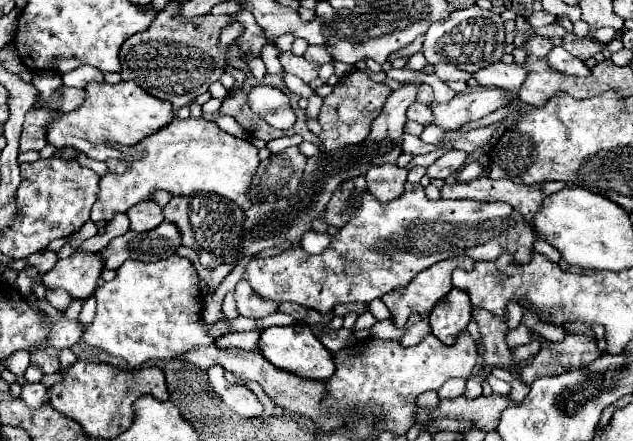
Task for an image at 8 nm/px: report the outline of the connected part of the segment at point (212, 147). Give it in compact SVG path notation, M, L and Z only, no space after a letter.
M177 119L171 121L171 125L165 125L163 129L155 131L155 135L145 137L139 145L133 147L125 147L125 145L115 145L115 149L119 149L123 155L137 155L141 153L143 157L139 159L131 159L129 169L123 175L117 175L113 171L107 171L101 181L99 181L99 197L93 205L91 211L91 221L99 223L99 221L111 221L117 213L127 213L127 209L131 209L133 205L151 199L151 195L159 189L165 189L173 195L193 195L197 191L213 191L219 193L231 201L235 201L241 209L249 209L253 203L247 199L247 191L251 185L251 177L259 165L259 151L253 143L245 141L245 139L237 139L229 133L225 133L223 129L219 129L213 121L205 121L205 119Z

